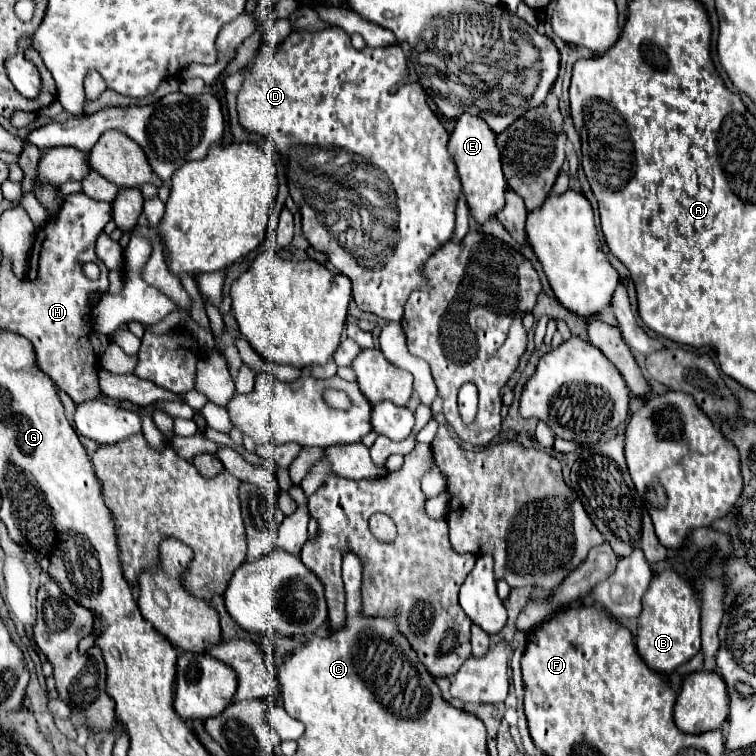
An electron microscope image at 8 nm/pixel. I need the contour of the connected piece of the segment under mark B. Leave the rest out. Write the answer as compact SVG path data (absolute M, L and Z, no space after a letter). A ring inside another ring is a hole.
M674 570L658 572L642 596L636 648L654 672L672 672L700 650L700 604L692 586Z

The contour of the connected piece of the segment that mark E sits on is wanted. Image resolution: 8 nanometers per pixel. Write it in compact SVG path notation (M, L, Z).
M462 114L456 122L454 132L450 134L448 152L456 164L456 172L462 182L462 192L468 202L468 210L472 218L478 224L484 224L488 218L496 216L504 206L504 194L506 194L506 178L502 174L500 166L500 152L496 148L496 136L492 130L488 130L488 124L482 122L482 118Z

